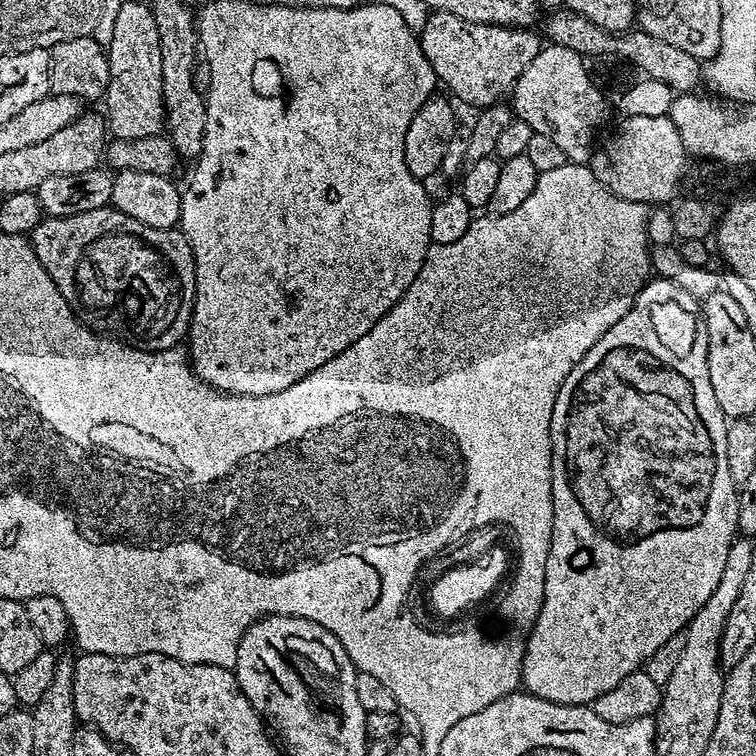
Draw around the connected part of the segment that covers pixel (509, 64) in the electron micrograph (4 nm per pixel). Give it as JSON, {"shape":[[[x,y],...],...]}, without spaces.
{"shape":[[[432,12],[426,22],[426,30],[418,33],[418,39],[436,72],[437,81],[456,92],[462,103],[473,104],[476,110],[483,110],[497,103],[503,92],[504,95],[511,93],[522,70],[534,62],[542,47],[541,37],[534,33],[526,28],[466,22],[454,14]]]}

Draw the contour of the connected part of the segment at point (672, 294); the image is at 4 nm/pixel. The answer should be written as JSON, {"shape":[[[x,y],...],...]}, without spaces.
{"shape":[[[649,279],[636,295],[630,310],[626,310],[626,314],[618,318],[618,322],[614,322],[614,326],[610,326],[610,330],[606,330],[606,334],[602,334],[590,350],[586,350],[586,358],[570,370],[554,402],[554,414],[550,418],[554,526],[550,554],[546,558],[546,590],[542,610],[524,647],[520,675],[523,691],[555,704],[591,705],[598,694],[606,694],[606,690],[618,686],[626,674],[641,671],[650,654],[664,645],[672,631],[687,628],[690,618],[702,610],[702,605],[718,587],[718,578],[722,578],[722,570],[726,566],[726,554],[730,554],[730,546],[738,536],[738,486],[730,482],[730,470],[726,466],[728,426],[722,406],[718,406],[718,398],[714,398],[714,386],[710,386],[708,335],[702,319],[701,301],[686,294],[686,290],[674,282]]]}

